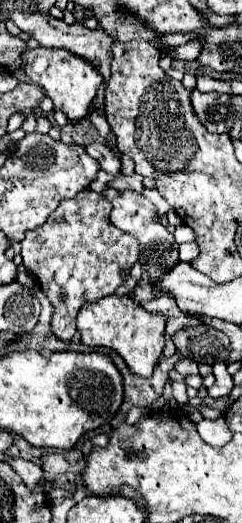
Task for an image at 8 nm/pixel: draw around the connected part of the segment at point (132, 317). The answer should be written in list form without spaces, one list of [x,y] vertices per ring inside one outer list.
[[[107,296],[95,304],[85,304],[77,314],[77,332],[85,346],[111,348],[127,364],[127,368],[141,378],[149,378],[165,344],[165,316],[151,314],[129,296]]]

